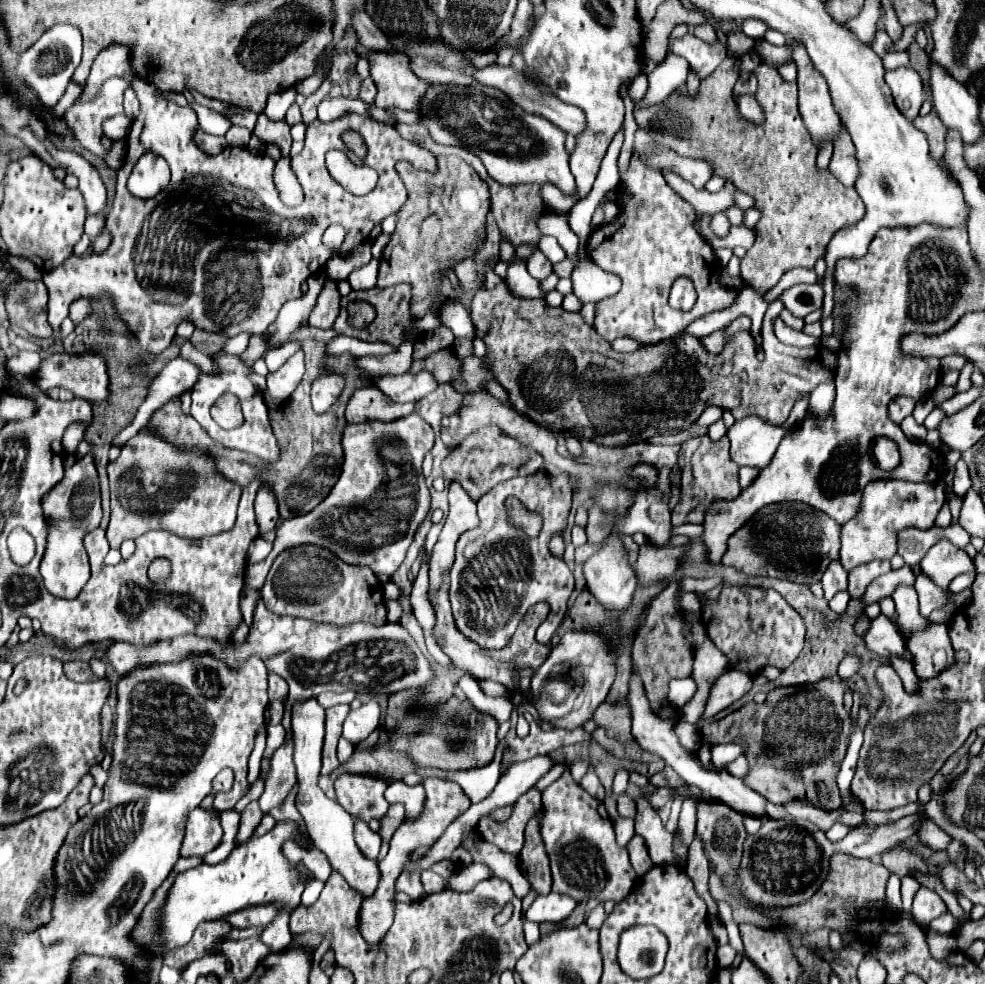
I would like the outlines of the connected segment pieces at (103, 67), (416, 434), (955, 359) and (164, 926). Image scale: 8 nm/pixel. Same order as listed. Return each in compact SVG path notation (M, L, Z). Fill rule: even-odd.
M110 44L96 56L92 72L88 76L88 88L84 88L78 102L94 100L96 94L100 92L100 86L112 76L122 76L126 80L134 78L134 72L128 66L128 48L126 46Z
M410 414L408 418L400 418L394 422L362 422L362 424L348 424L342 434L342 448L344 448L344 464L340 478L332 492L326 496L316 510L284 520L276 530L274 548L266 560L258 564L248 564L246 568L246 584L250 588L262 588L266 574L282 550L292 548L296 544L320 544L324 548L332 548L336 556L340 556L348 564L368 566L376 574L392 576L402 560L406 558L406 550L414 540L418 526L426 520L430 512L430 490L422 476L422 460L434 446L434 430L428 422L424 422L418 414Z
M948 356L942 358L942 368L944 370L962 370L968 364L968 360L964 356Z
M278 822L268 834L260 838L250 838L244 844L236 846L224 862L216 866L200 864L178 874L174 884L166 892L164 904L158 914L158 926L164 938L164 948L176 950L186 946L192 940L196 926L202 924L204 920L218 920L246 906L276 902L284 906L284 912L265 927L261 940L272 952L284 950L292 942L288 916L290 910L300 904L300 894L304 890L304 884L298 878L296 864L290 864L282 854L282 842L286 838L296 838L304 846L304 840L298 836L296 824Z

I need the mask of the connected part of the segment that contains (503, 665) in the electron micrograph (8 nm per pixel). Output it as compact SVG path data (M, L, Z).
M444 586L442 592L436 596L436 600L432 602L432 606L436 608L436 630L438 630L438 640L440 640L440 644L442 644L442 650L444 650L444 652L450 656L450 660L456 662L460 668L466 668L466 670L474 672L474 674L480 676L480 678L496 680L496 682L502 682L502 684L506 684L508 688L512 688L512 672L514 672L514 670L516 670L516 672L520 672L522 668L532 668L532 670L536 670L536 668L546 660L546 656L548 656L548 652L550 652L550 646L538 644L536 638L534 638L534 634L532 634L532 630L536 630L536 628L542 624L544 616L548 614L548 604L546 604L546 602L538 602L538 604L534 604L534 606L526 612L526 616L520 620L518 630L516 630L516 634L512 636L510 644L504 646L502 650L484 650L484 648L478 648L476 642L468 640L468 638L456 628L456 624L452 622L454 618L452 618L452 610L450 610L446 586Z

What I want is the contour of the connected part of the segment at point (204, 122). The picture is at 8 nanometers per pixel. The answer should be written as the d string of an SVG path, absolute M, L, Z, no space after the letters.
M187 88L183 90L183 94L190 104L190 108L196 112L198 116L198 122L200 122L200 128L206 132L206 134L214 134L214 136L224 136L228 132L228 128L232 126L228 116L212 110L212 108L206 108L202 104L198 104L194 100L194 96L190 94Z

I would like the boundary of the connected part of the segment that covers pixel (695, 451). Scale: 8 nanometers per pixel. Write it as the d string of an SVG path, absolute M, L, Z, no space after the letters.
M710 436L692 438L690 442L682 444L680 450L680 470L682 470L682 494L680 502L672 510L672 524L680 526L684 522L702 524L704 512L710 504L718 500L734 500L740 494L738 486L738 466L730 460L728 454L728 438L720 438L718 442L710 440Z

